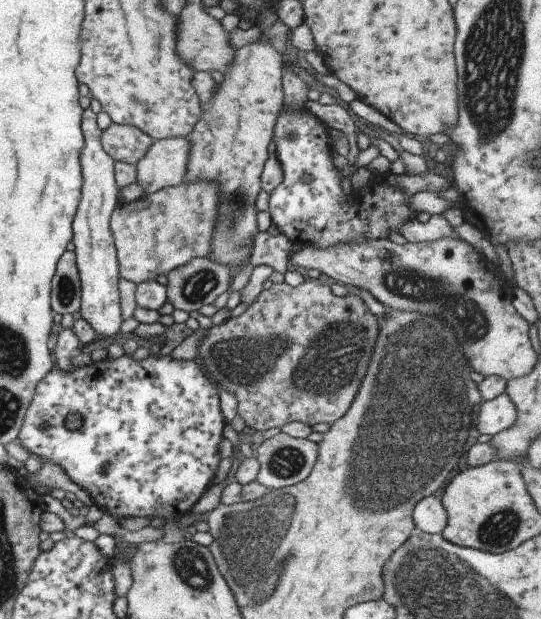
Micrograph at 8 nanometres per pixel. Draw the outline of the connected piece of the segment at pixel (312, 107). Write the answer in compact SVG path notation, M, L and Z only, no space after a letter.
M306 100L303 106L310 114L313 113L328 127L337 129L345 136L349 143L349 151L345 159L353 164L360 151L356 145L356 132L358 128L355 126L353 119L349 117L349 113L336 103L322 105Z

